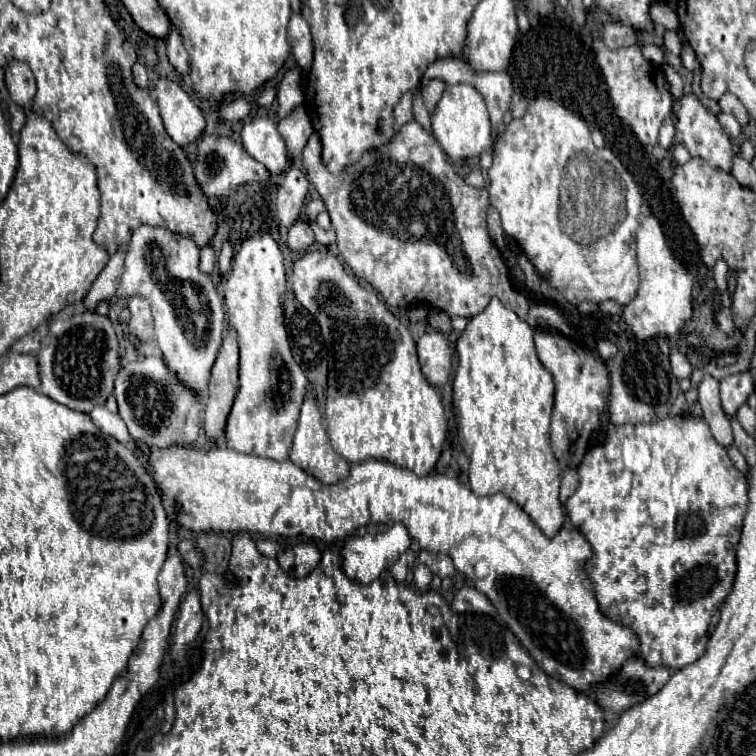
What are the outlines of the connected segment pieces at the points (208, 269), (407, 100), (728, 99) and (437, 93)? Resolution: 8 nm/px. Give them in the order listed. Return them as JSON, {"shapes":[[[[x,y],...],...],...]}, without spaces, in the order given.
{"shapes":[[[[205,247],[205,249],[201,249],[199,269],[203,269],[203,273],[207,273],[207,275],[213,273],[213,269],[215,269],[215,251],[213,251],[213,247]]],[[[413,91],[405,93],[395,109],[395,129],[401,129],[413,119]]],[[[725,93],[725,95],[719,99],[719,107],[721,107],[723,113],[735,115],[735,119],[737,119],[741,125],[747,125],[749,117],[745,117],[745,107],[741,105],[741,101],[739,101],[735,95]]],[[[431,79],[425,85],[425,89],[423,89],[423,101],[425,101],[425,107],[427,107],[429,113],[435,111],[435,105],[439,103],[439,97],[441,97],[443,89],[445,89],[445,83],[441,79]]]]}

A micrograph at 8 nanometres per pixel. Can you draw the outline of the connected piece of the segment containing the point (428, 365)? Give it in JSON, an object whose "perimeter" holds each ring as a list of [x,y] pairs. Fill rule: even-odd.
{"perimeter":[[[439,331],[423,333],[417,339],[419,365],[425,379],[433,387],[441,387],[449,381],[451,375],[451,347]]]}

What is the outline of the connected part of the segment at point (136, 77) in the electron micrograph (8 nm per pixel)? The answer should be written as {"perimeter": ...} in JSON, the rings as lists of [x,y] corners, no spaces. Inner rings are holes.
{"perimeter":[[[135,63],[133,65],[133,83],[137,85],[137,87],[141,87],[141,89],[145,89],[149,85],[149,79],[147,71],[145,71],[145,65],[143,63]]]}

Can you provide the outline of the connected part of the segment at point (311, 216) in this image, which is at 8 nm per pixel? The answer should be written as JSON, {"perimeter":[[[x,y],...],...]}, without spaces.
{"perimeter":[[[313,197],[313,199],[307,201],[307,205],[305,205],[305,221],[315,221],[317,213],[323,211],[323,209],[325,209],[325,205],[323,205],[321,197]]]}

